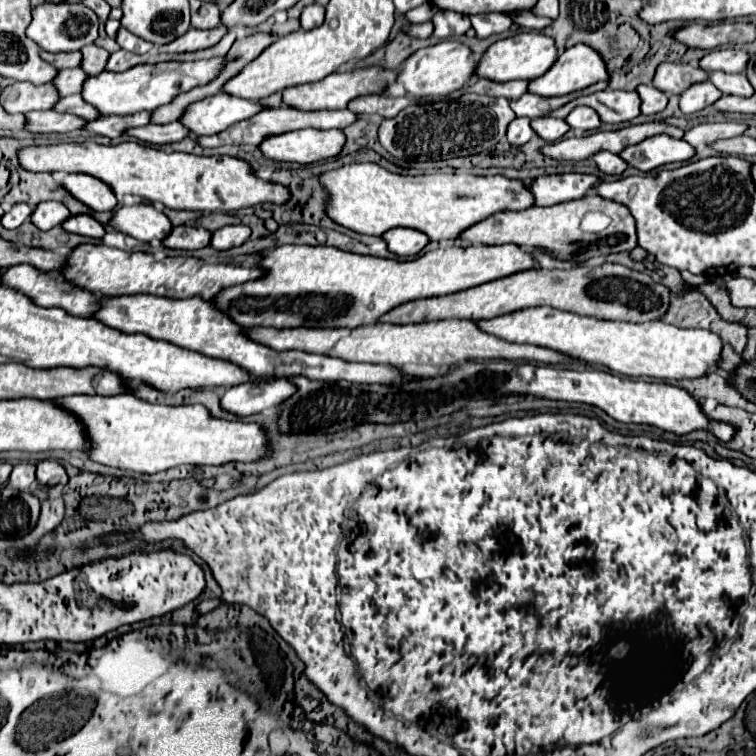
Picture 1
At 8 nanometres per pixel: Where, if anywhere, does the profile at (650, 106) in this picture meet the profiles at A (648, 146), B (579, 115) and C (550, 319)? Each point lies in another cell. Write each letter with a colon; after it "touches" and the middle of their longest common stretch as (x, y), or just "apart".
A: apart
B: apart
C: apart

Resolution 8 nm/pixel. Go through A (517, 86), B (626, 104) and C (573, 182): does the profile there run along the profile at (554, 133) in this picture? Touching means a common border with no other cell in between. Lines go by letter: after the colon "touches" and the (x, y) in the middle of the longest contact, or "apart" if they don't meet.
A: apart
B: touches (556, 117)
C: apart

